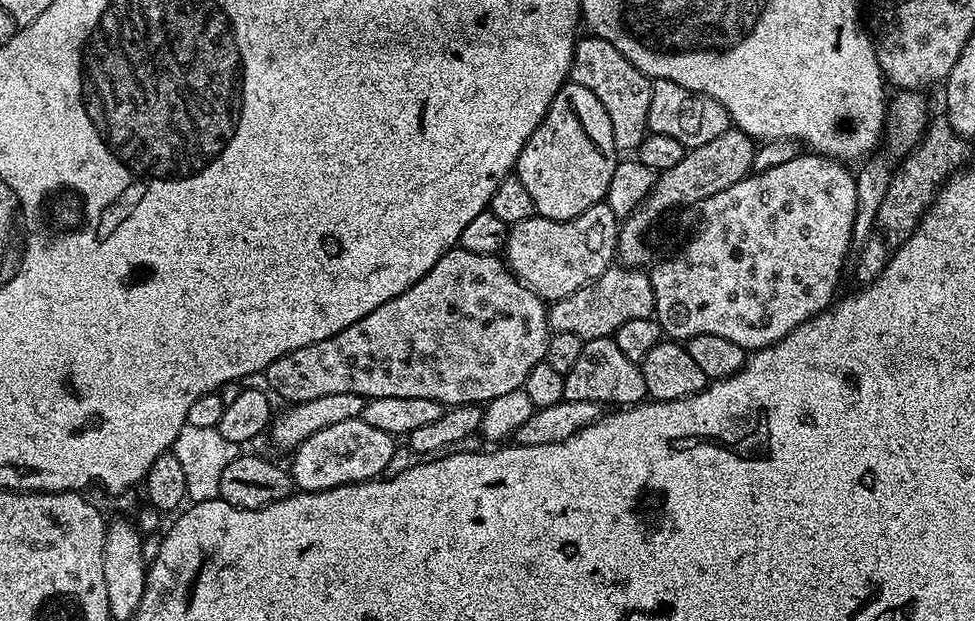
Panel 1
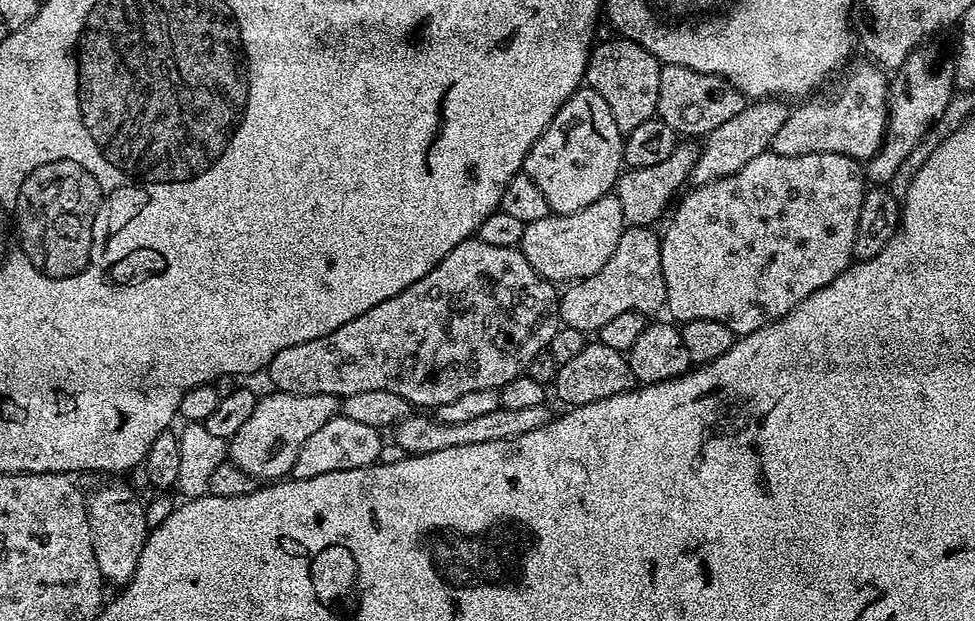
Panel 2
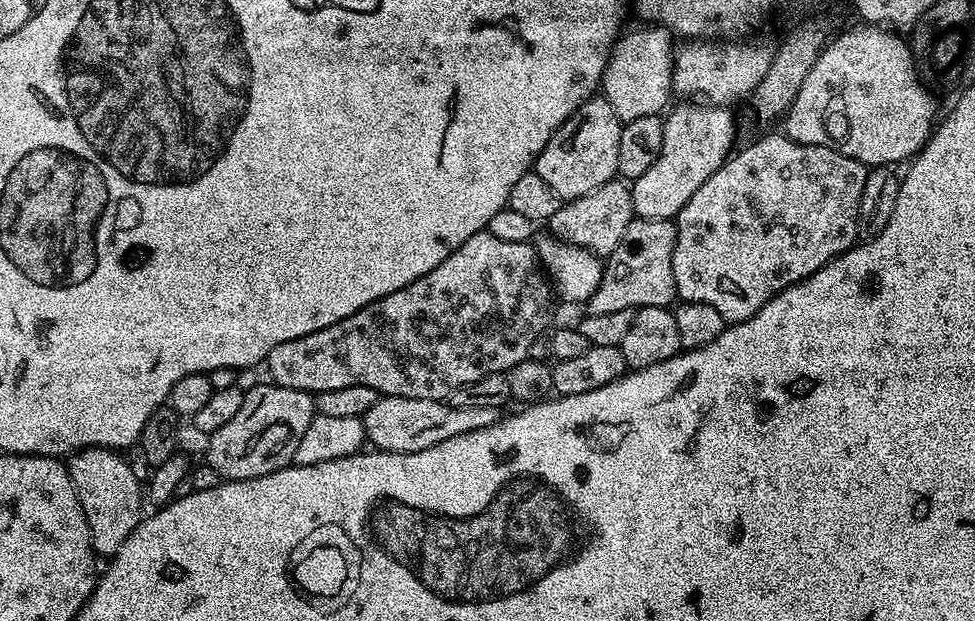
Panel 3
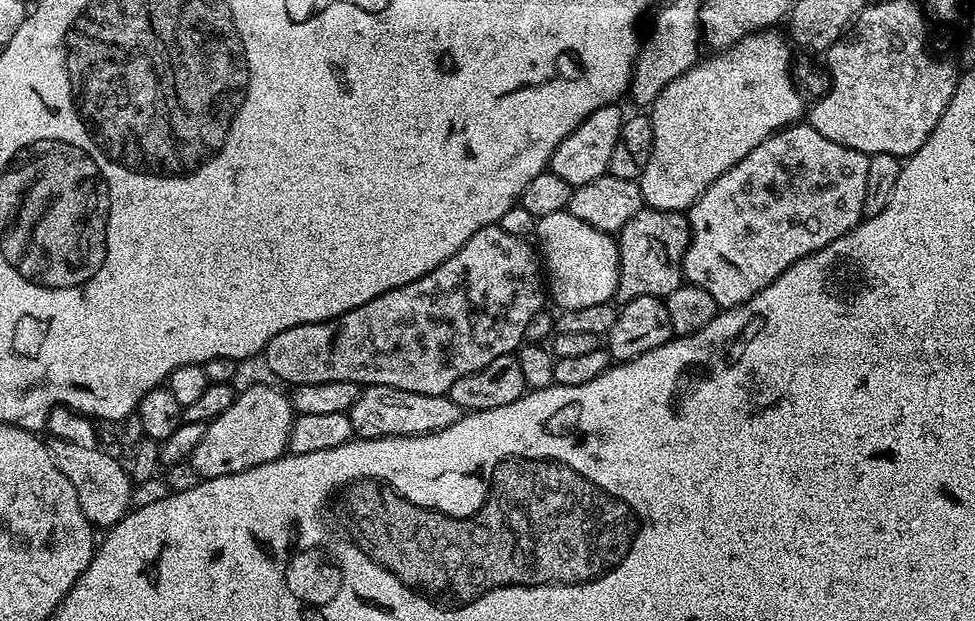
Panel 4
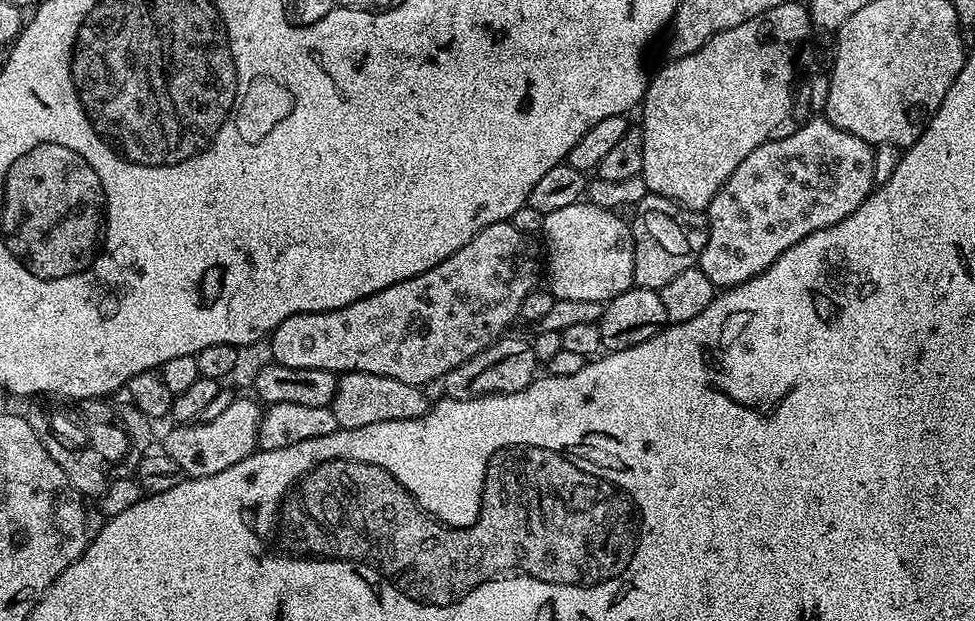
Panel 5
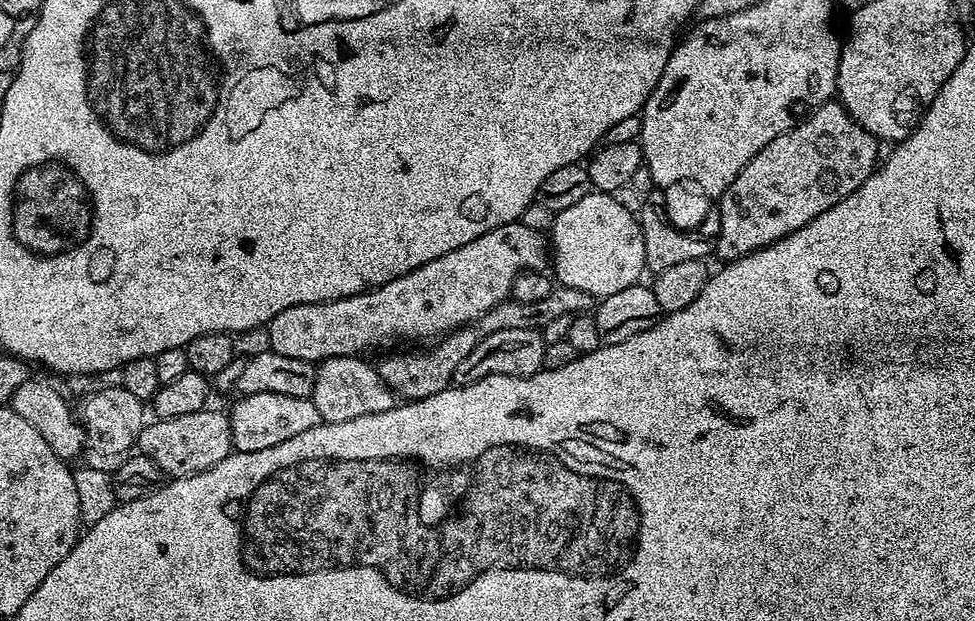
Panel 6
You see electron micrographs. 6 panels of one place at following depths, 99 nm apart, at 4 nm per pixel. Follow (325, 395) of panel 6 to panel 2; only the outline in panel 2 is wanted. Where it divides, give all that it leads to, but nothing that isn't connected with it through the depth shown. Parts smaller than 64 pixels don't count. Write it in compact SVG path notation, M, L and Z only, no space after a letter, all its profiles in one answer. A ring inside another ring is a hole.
M547 403L538 406L525 406L519 410L501 407L498 410L490 410L490 414L482 414L479 418L472 418L470 422L454 422L453 424L442 422L432 414L413 414L395 425L396 444L401 448L401 453L419 454L434 450L446 450L450 446L470 446L478 442L513 440L522 434L530 434L530 430L538 430L543 424L553 419L554 412L551 412L548 407Z

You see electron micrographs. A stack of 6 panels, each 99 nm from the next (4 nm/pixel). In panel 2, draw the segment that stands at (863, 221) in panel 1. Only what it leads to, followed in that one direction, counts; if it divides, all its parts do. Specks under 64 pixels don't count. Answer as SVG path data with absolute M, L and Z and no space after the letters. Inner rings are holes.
M924 50L909 54L906 62L895 69L890 80L888 94L888 128L884 132L882 146L874 156L863 165L867 183L872 186L891 185L898 166L906 160L910 150L922 142L922 138L934 126L938 118L942 118L942 110L951 102L956 83L955 67L944 60L928 60Z

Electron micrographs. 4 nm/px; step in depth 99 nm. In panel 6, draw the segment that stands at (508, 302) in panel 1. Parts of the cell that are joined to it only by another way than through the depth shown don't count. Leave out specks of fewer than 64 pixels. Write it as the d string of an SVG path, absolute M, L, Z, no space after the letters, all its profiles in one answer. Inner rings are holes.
M519 222L498 226L482 234L482 238L474 238L474 242L466 242L466 246L458 246L458 250L450 250L450 254L442 254L442 258L434 258L434 262L426 262L426 266L418 266L380 285L379 288L341 300L290 306L290 310L282 310L282 314L275 316L266 326L267 347L278 354L286 354L286 358L302 358L306 362L316 364L326 358L363 357L368 354L364 352L370 351L371 348L391 349L395 340L432 342L441 334L454 332L466 324L475 324L481 316L511 297L514 282L522 273L544 270L549 264L550 244L545 233L530 230L530 226Z

